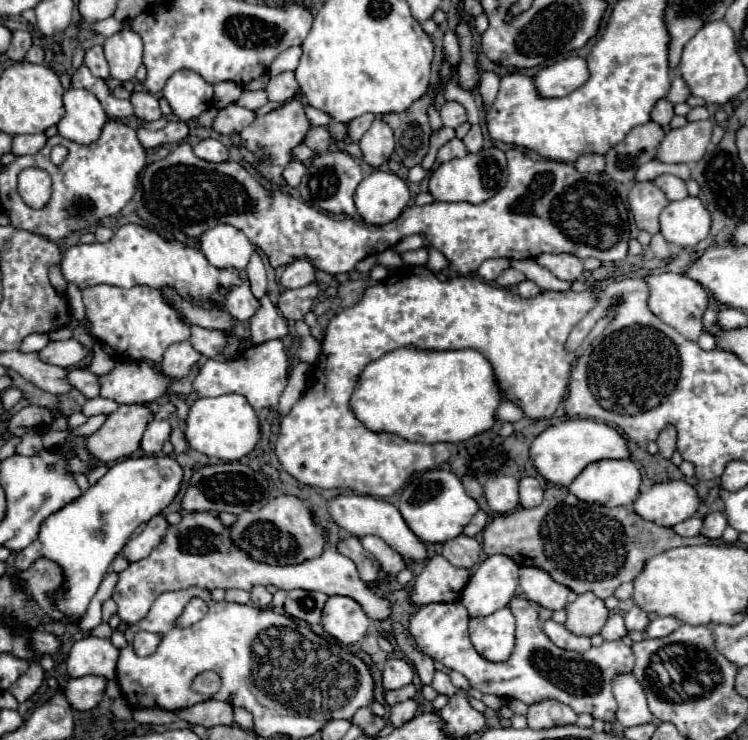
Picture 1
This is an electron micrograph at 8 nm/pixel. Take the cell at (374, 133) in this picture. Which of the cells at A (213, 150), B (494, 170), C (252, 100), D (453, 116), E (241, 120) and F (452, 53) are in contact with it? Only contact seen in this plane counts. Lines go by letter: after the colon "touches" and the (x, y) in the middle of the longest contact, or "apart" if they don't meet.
A: apart
B: apart
C: apart
D: apart
E: apart
F: apart

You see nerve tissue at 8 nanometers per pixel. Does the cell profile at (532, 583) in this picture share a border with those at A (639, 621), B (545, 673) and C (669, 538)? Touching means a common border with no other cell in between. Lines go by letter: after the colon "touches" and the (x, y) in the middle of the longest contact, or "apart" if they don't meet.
A: apart
B: touches (530, 601)
C: touches (549, 575)

